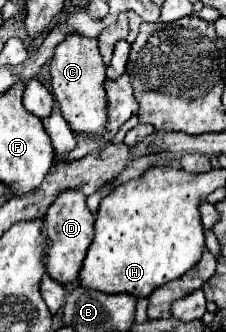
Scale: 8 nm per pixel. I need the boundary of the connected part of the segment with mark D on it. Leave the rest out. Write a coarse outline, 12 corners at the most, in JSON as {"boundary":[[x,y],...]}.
{"boundary":[[79,189],[57,195],[45,215],[47,271],[77,279],[95,215]]}

